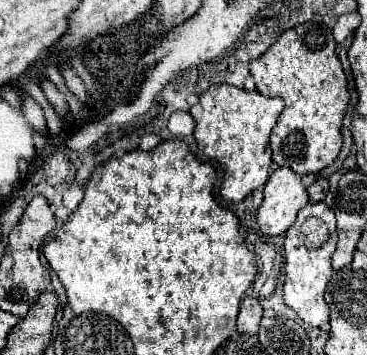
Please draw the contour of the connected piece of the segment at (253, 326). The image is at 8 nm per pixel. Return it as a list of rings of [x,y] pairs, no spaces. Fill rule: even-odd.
[[[251,297],[243,299],[241,311],[239,311],[239,317],[237,317],[237,331],[255,335],[259,331],[261,317],[263,317],[263,307],[261,307],[259,299],[251,299]]]

